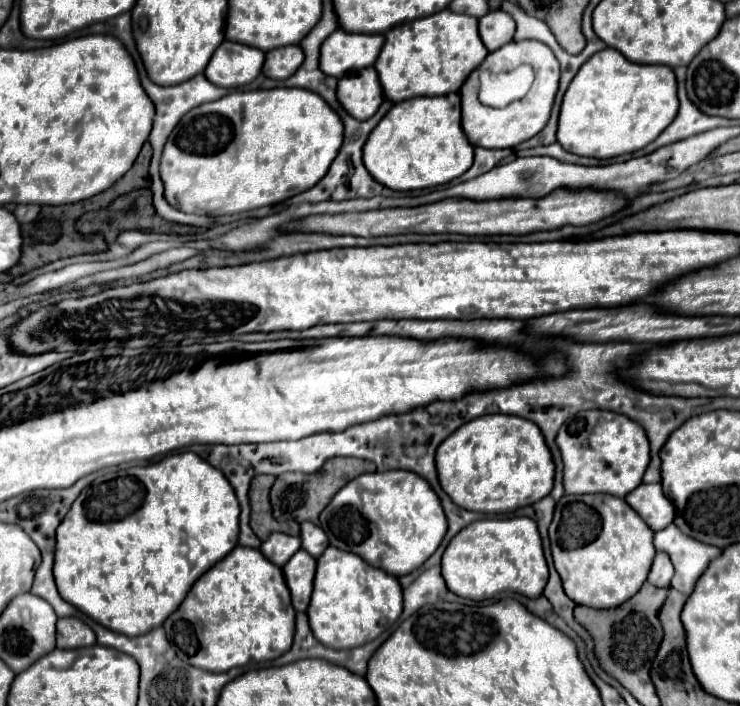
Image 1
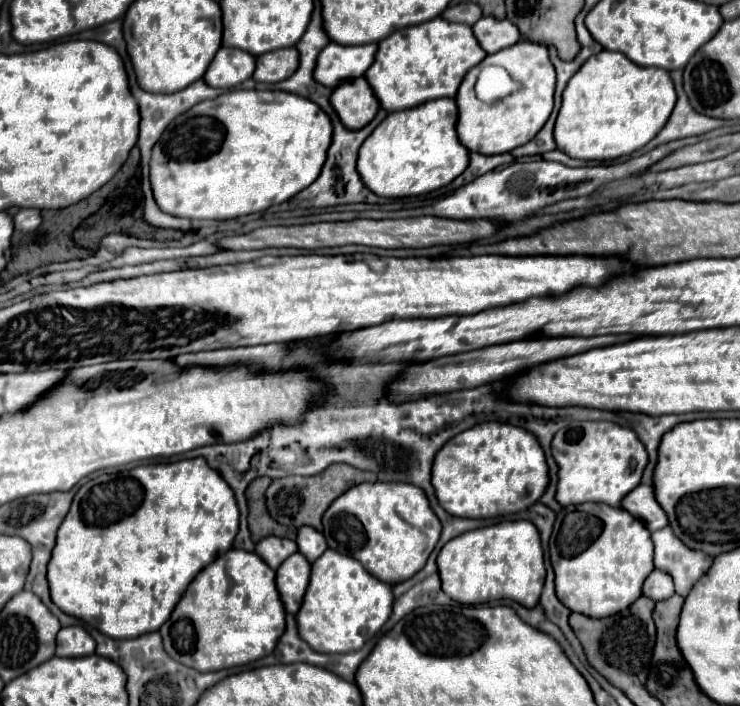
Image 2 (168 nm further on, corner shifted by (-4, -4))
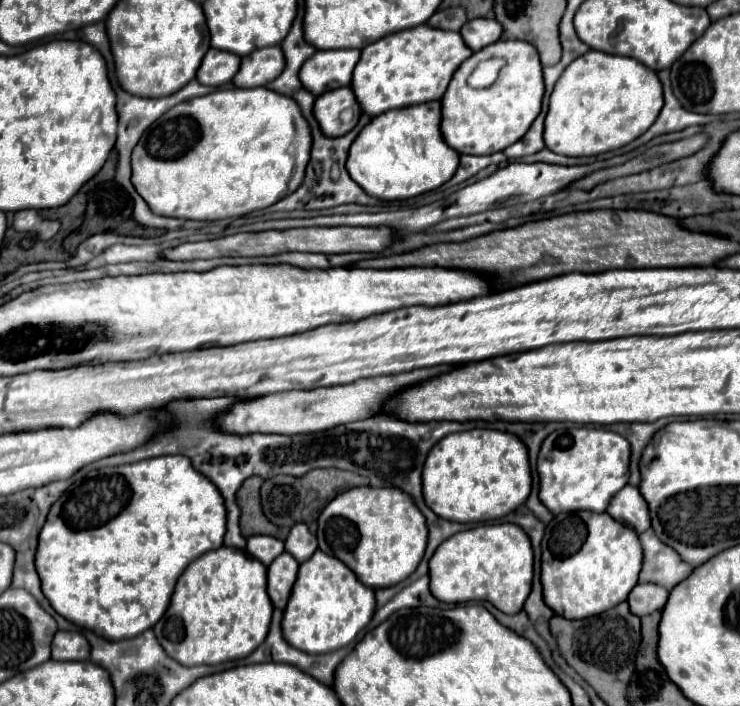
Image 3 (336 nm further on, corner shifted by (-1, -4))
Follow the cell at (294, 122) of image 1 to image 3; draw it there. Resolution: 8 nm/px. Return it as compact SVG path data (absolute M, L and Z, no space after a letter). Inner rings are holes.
M266 87L220 89L172 107L144 131L132 151L132 183L156 215L196 221L242 217L292 195L304 179L310 151L312 129L292 97Z

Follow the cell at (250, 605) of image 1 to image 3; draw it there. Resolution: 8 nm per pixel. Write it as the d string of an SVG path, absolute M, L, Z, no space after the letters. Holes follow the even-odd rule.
M220 547L190 563L180 575L172 603L154 625L154 633L164 651L186 667L220 665L248 657L266 639L270 619L266 567L246 551Z

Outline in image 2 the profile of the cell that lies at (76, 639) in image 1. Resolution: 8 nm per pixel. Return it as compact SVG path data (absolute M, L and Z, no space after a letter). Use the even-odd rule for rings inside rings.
M63 627L57 635L57 655L59 657L87 657L95 653L93 637L81 627Z

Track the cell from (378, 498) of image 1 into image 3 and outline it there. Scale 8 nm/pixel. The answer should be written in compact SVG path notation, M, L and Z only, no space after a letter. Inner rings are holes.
M354 487L336 495L318 517L318 549L344 561L362 583L374 583L374 589L392 587L416 571L428 541L426 519L412 497L396 487Z

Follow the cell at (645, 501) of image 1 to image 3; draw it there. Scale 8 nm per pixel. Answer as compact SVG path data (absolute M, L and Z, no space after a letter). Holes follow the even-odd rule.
M626 485L624 489L618 491L618 495L612 497L612 503L608 505L608 513L614 519L620 519L620 523L628 523L638 533L644 533L650 529L650 511L648 503L640 495L638 487Z

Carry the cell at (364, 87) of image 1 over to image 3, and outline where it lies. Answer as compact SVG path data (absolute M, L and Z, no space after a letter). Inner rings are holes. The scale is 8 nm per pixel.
M340 87L340 89L332 89L332 91L318 95L314 103L314 111L316 111L316 119L322 131L332 137L346 135L358 123L362 115L362 107L356 103L354 91L350 87ZM346 109L354 111L354 119L350 123L340 121L340 113Z

